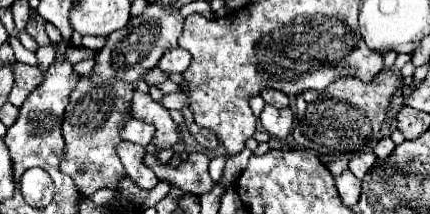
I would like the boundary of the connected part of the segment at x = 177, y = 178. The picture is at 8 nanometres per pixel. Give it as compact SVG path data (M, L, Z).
M193 152L193 154L189 154L187 162L181 162L177 168L171 168L169 164L167 166L157 164L155 156L151 156L151 154L145 156L145 164L155 170L159 180L167 180L169 184L181 188L183 192L191 192L197 196L207 194L215 184L209 176L209 162L211 162L211 158L207 154Z

